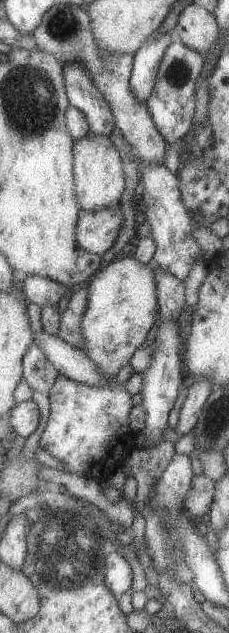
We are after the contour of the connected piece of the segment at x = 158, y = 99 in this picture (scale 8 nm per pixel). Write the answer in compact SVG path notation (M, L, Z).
M175 37L162 55L152 92L145 105L160 136L170 145L192 130L196 82L203 70L203 61L201 54L190 50Z

